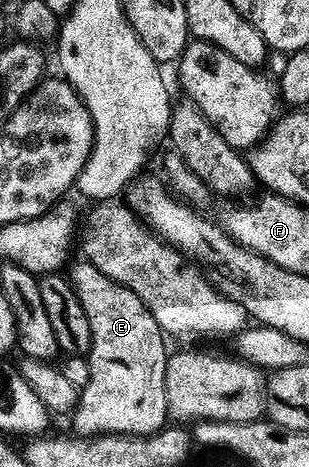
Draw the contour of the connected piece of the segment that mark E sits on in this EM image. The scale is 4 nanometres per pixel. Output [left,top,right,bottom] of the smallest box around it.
[68,261,170,437]

